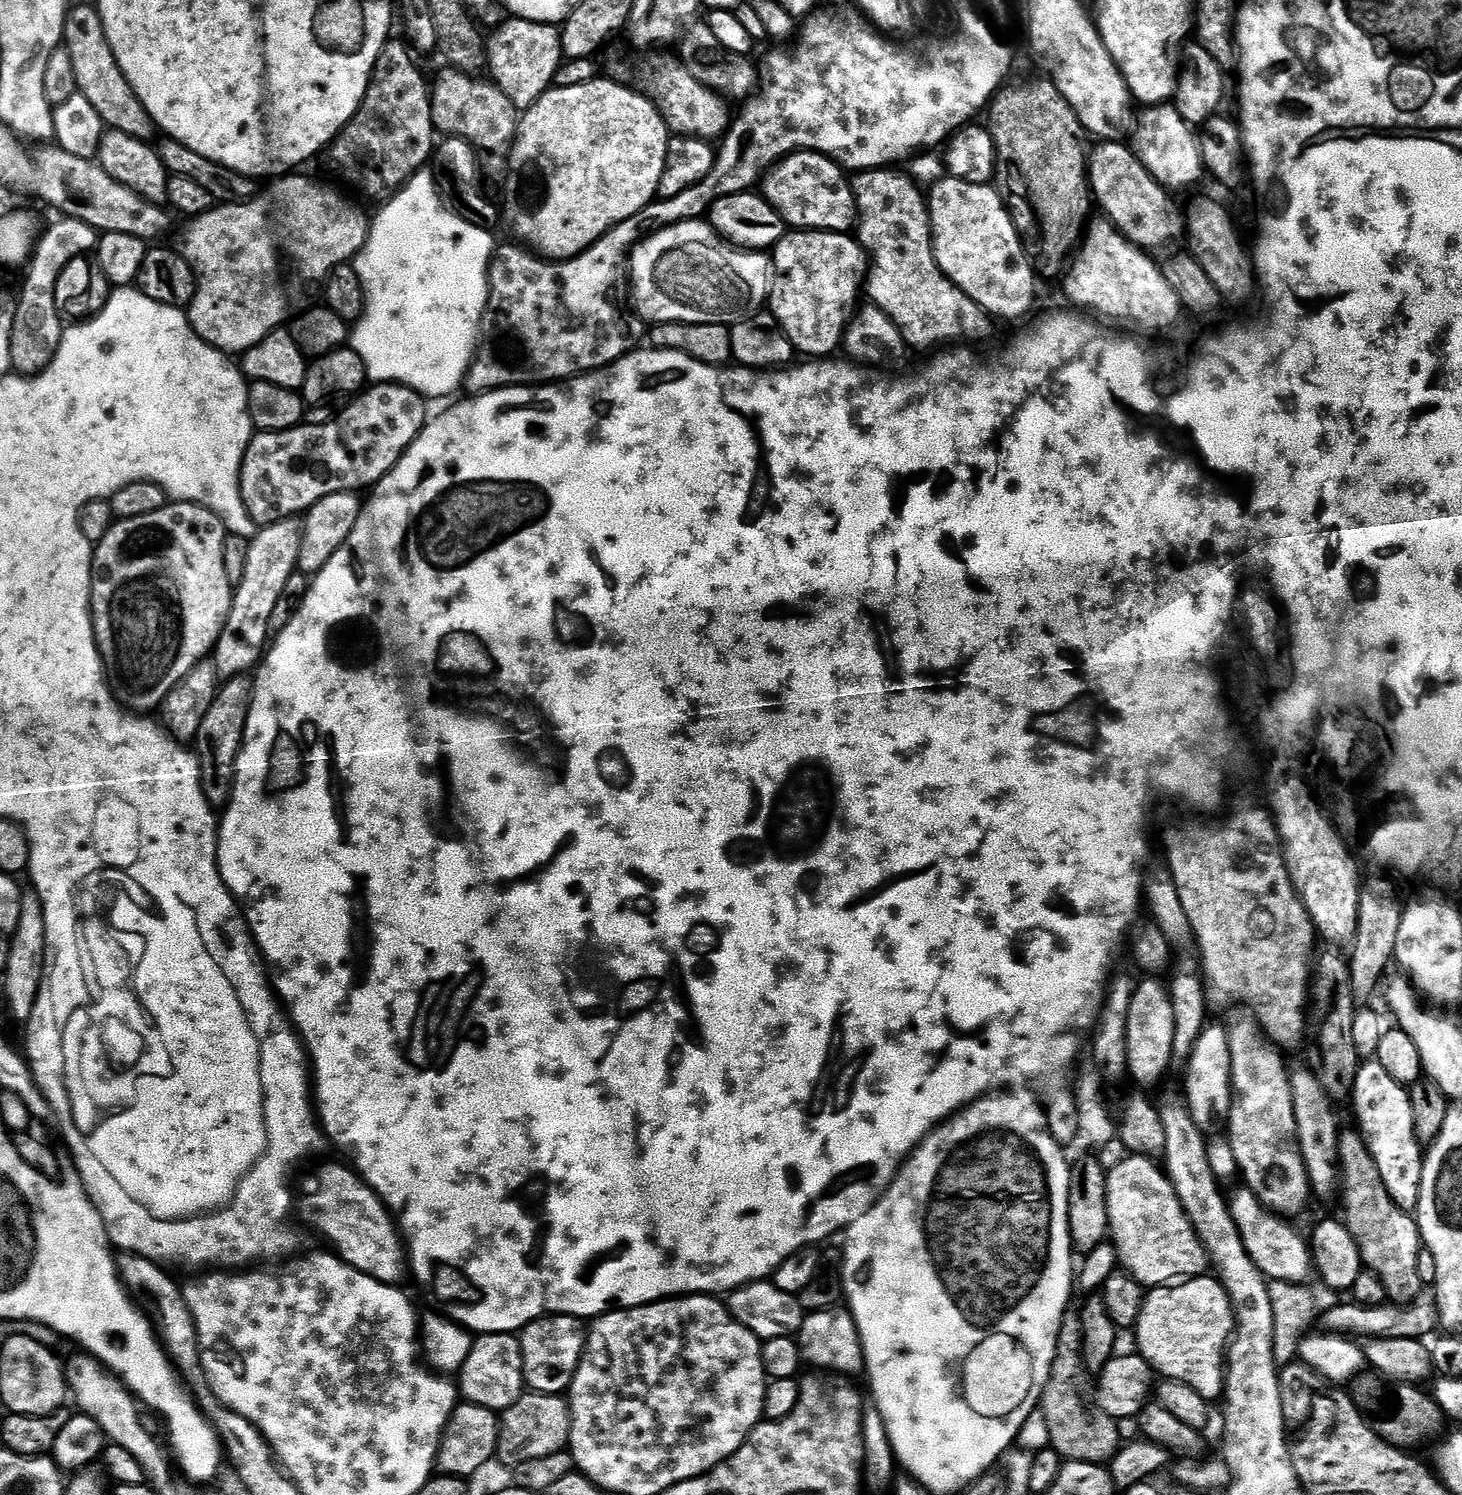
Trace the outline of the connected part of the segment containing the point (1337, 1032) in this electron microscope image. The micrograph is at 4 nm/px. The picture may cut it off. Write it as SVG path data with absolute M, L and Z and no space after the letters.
M1324 951L1318 958L1318 972L1324 976L1332 976L1330 982L1334 990L1334 1000L1321 1026L1318 1042L1322 1054L1322 1064L1317 1078L1322 1082L1325 1092L1338 1104L1353 1097L1357 1074L1360 1072L1362 1054L1357 1046L1354 1033L1355 1016L1358 1009L1356 993L1353 990L1349 963L1332 952Z

